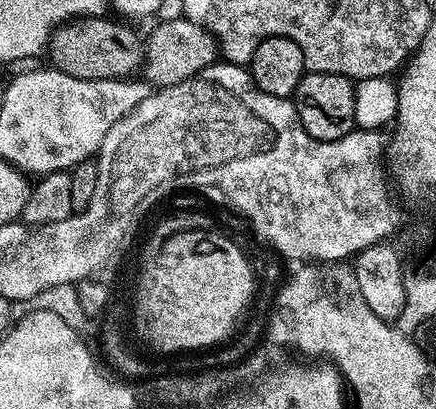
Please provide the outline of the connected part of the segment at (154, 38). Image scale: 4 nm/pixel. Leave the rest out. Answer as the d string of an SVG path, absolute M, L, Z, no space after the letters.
M182 17L177 20L158 21L143 46L143 74L153 86L174 86L204 75L205 70L214 65L219 58L219 45L207 28Z

